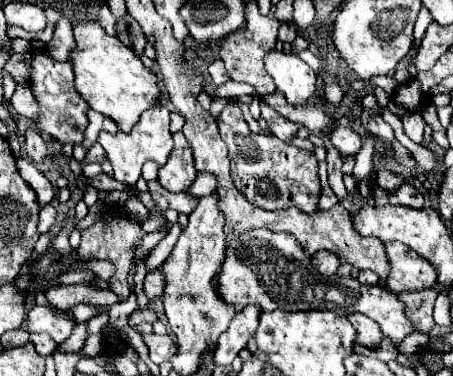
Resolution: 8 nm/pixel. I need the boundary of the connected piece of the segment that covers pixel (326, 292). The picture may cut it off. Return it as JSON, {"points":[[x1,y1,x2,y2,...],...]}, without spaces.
{"points":[[252,229,226,249,226,259,218,273,218,293,238,309,256,303,264,311,332,311,336,315,362,313,374,319,384,337,400,343,416,327,406,317,406,305,384,287,360,285,352,277,322,277,312,267,300,245,290,233,274,233,270,229]]}

